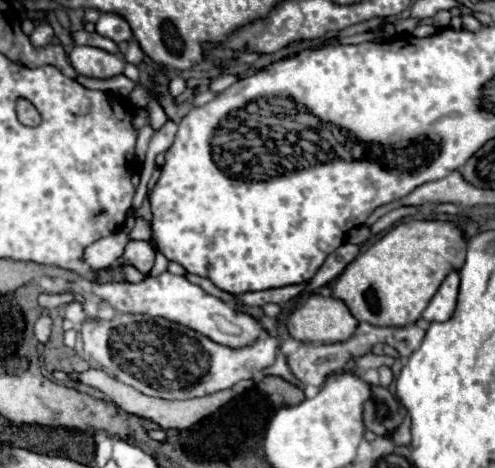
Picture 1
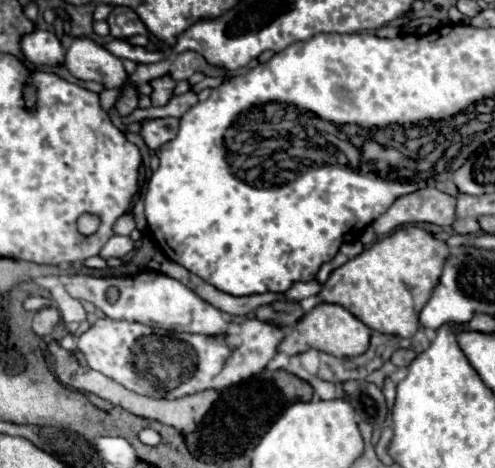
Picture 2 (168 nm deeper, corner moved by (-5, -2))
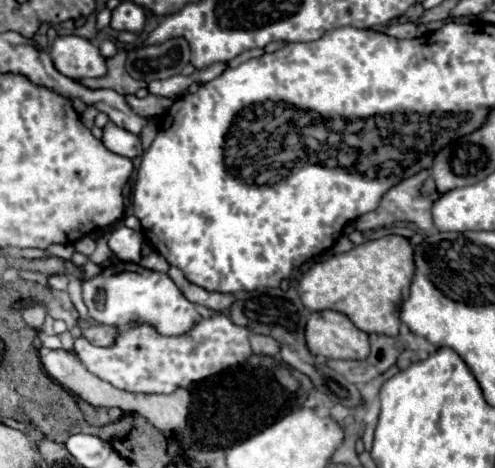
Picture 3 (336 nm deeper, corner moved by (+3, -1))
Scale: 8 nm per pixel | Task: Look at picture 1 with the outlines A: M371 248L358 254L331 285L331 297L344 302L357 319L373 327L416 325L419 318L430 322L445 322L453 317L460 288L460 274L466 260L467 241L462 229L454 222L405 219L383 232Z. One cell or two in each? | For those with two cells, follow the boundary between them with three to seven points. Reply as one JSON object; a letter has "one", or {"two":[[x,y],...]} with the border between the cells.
{"A":{"two":[[458,271],[452,269],[444,277],[422,310],[421,317]]}}

